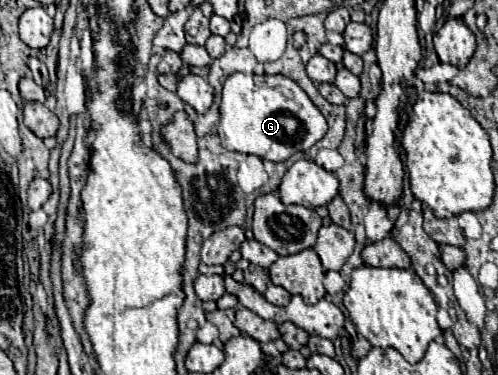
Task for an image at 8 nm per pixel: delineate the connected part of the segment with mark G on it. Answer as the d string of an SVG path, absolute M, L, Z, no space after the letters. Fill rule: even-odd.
M232 74L224 82L220 102L220 134L224 148L254 154L270 162L284 162L292 154L308 150L324 138L326 118L312 104L308 94L284 74Z

